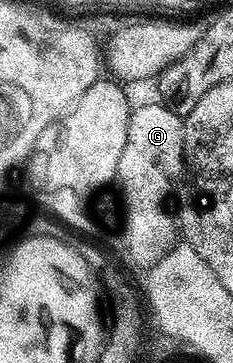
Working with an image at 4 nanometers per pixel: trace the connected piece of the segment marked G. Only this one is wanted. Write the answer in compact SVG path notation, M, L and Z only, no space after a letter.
M161 102L142 104L130 114L128 138L124 142L124 154L120 154L120 166L116 177L120 186L120 216L126 219L125 254L132 254L134 260L142 260L142 270L149 270L153 264L160 262L168 250L179 243L180 233L177 219L166 209L166 199L174 188L174 183L184 176L184 130L183 117L177 116L171 108Z

